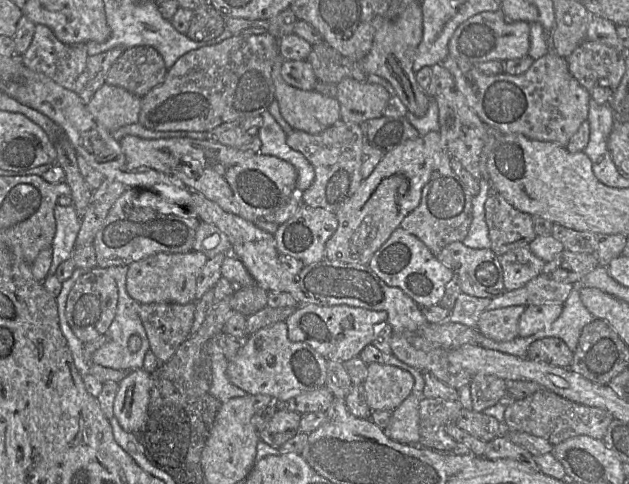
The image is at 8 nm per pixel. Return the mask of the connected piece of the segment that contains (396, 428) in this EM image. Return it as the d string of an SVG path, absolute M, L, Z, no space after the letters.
M411 393L396 409L387 428L386 435L399 443L418 443L419 433L419 404L420 397Z

